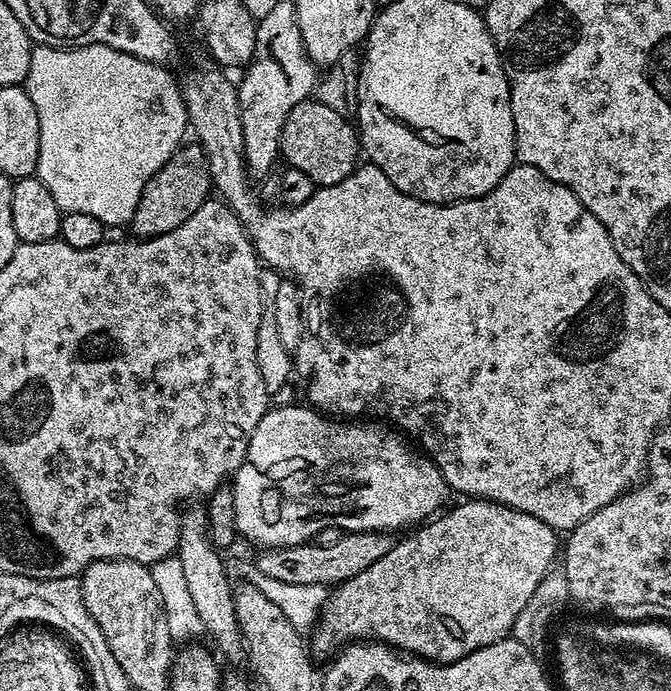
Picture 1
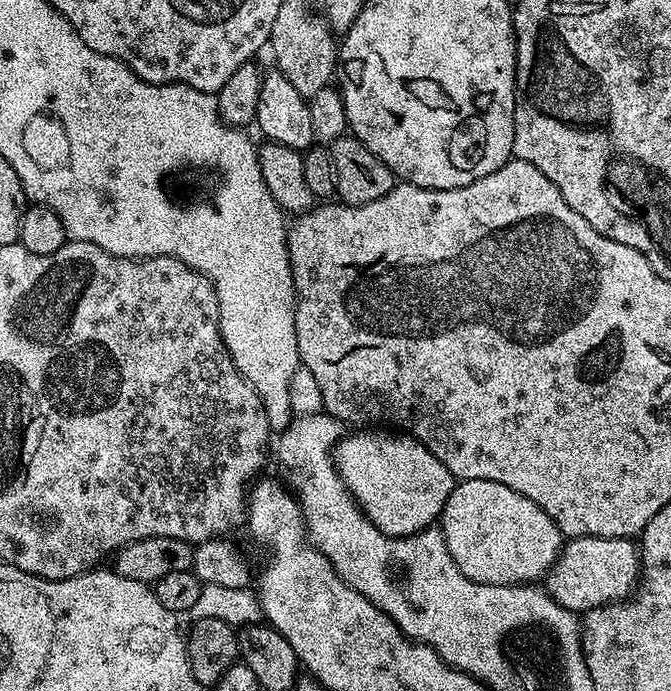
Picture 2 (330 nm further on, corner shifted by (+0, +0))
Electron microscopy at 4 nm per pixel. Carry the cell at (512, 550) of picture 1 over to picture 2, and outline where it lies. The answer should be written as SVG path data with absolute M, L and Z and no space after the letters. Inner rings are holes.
M577 536L563 545L560 556L546 576L546 591L562 607L583 614L591 608L628 599L639 579L640 549L635 539Z

